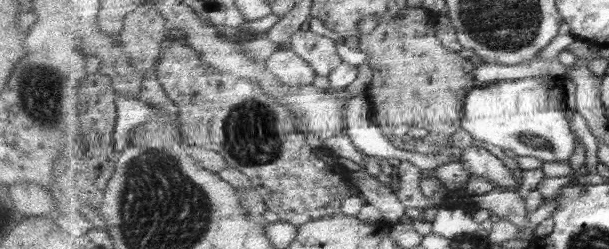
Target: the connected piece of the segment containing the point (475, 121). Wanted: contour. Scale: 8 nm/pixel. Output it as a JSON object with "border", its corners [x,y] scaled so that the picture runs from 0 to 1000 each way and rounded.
{"border":[[[882,305],[785,341],[767,386],[759,514],[773,530],[780,558],[811,578],[826,602],[841,602],[851,627],[878,627],[895,651],[936,651],[947,610],[949,574],[938,490],[924,446],[926,365],[928,313],[915,305]]]}

